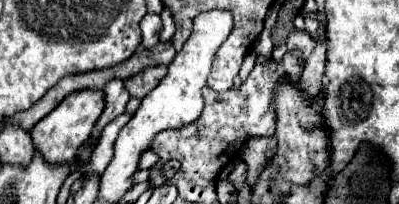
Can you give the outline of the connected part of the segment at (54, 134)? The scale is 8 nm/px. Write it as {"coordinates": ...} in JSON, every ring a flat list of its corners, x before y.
{"coordinates":[[83,90,83,92,75,92,73,96,67,96,67,100,63,100,51,114,39,120,39,124,35,124,35,128,31,130,33,146,45,158,47,164,69,164,71,160,75,160,77,150,91,136,91,130,95,126,95,120,103,112,103,106,105,106,103,92]]}

